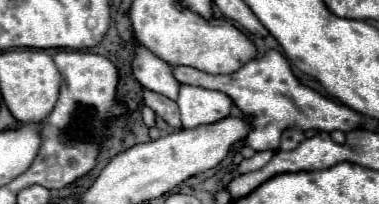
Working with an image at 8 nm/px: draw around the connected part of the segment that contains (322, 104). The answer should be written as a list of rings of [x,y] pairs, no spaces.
[[[268,50],[264,56],[246,62],[238,72],[228,74],[228,76],[212,76],[206,72],[198,72],[196,68],[190,68],[190,66],[174,68],[174,76],[182,84],[224,92],[234,102],[234,106],[244,114],[244,118],[250,118],[252,130],[246,134],[246,146],[254,150],[278,150],[280,136],[288,128],[300,128],[300,130],[316,128],[324,132],[332,132],[332,130],[348,132],[348,130],[358,128],[358,124],[362,122],[360,116],[348,106],[336,104],[334,100],[300,84],[288,60],[278,50]]]

